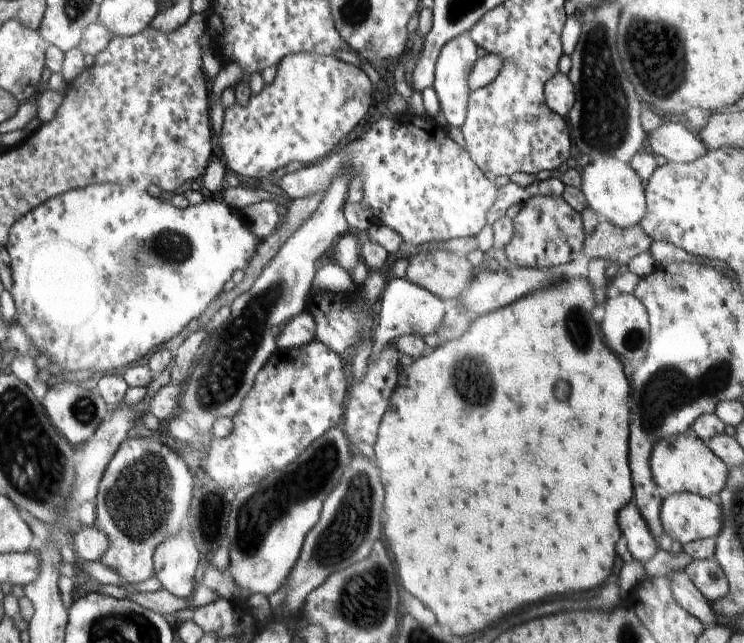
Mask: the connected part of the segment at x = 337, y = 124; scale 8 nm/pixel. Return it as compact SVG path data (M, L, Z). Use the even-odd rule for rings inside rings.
M314 52L286 55L284 58L281 58L280 62L278 62L277 73L272 84L264 86L262 91L256 95L251 94L246 104L235 102L224 110L223 125L218 138L220 138L220 146L222 148L222 154L224 154L225 166L229 174L229 179L232 181L236 179L263 181L268 174L274 172L274 170L278 170L278 168L282 169L282 166L311 165L312 163L321 161L324 157L330 156L332 150L334 150L336 146L338 147L340 142L354 130L354 127L358 122L366 116L368 110L370 110L372 102L371 95L372 82L360 67L342 62L341 60L334 58L334 56L318 56L317 54L314 54Z

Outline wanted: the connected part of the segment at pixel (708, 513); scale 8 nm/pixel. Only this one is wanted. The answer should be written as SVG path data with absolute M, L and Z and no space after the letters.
M689 492L669 493L660 506L663 533L683 547L694 540L716 539L722 530L722 509L713 500Z

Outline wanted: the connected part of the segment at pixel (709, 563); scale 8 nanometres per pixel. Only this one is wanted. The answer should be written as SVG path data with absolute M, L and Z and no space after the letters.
M715 558L693 559L688 566L684 566L683 571L710 604L726 597L728 580Z

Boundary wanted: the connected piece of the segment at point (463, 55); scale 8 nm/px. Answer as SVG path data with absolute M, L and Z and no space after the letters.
M464 33L456 36L454 40L450 40L448 44L444 44L444 48L440 50L435 64L435 80L432 88L436 91L440 111L444 113L447 126L461 128L465 122L471 91L470 86L468 86L468 74L472 72L477 58L477 44L474 44L474 41Z

